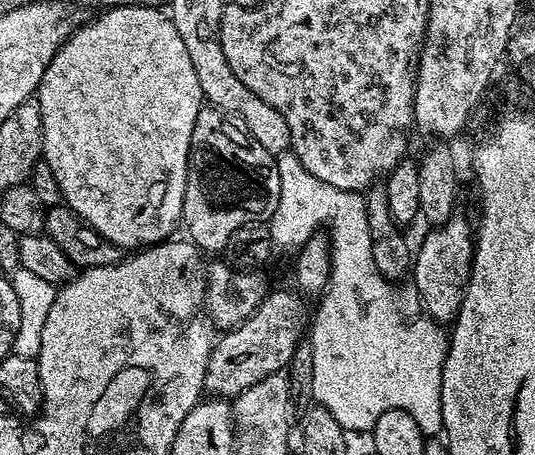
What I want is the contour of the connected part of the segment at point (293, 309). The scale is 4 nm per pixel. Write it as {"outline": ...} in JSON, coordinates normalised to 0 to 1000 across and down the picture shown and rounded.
{"outline":[[[505,640],[475,686],[443,721],[430,721],[404,749],[387,796],[383,862],[406,875],[434,875],[454,866],[462,848],[477,848],[499,822],[538,811],[555,754],[574,730],[570,686],[563,679],[564,653],[553,640]]]}

